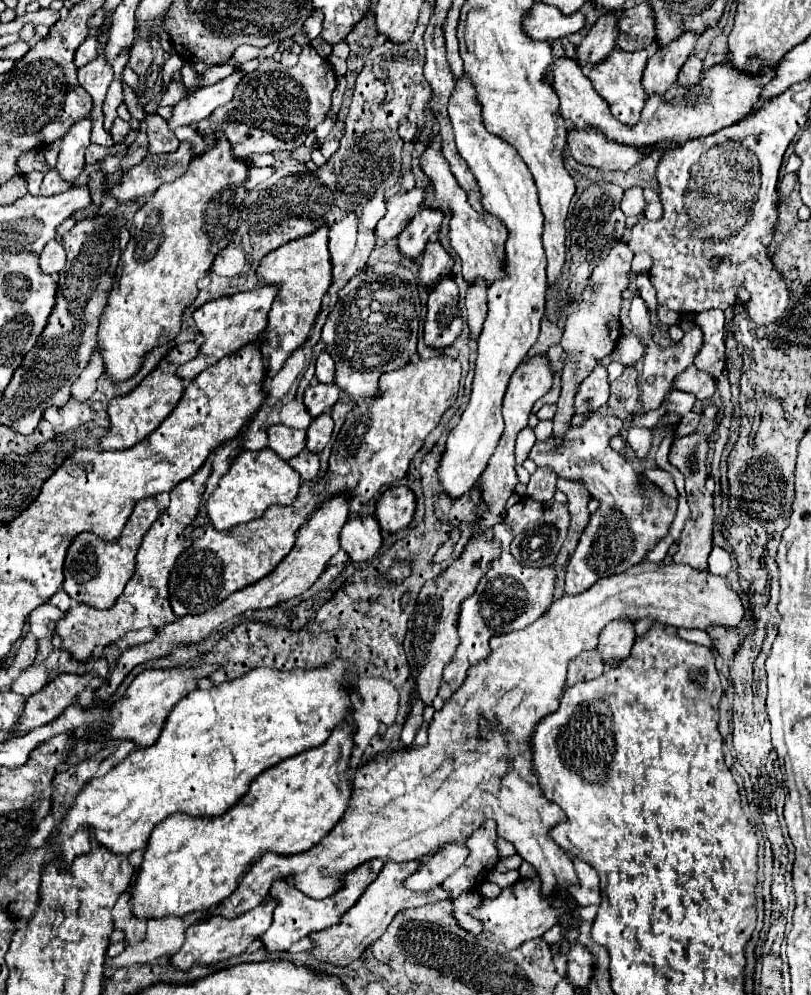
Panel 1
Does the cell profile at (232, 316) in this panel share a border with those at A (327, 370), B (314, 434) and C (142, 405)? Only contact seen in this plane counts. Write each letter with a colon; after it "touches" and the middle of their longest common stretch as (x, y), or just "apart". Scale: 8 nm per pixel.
A: apart
B: apart
C: touches (186, 362)

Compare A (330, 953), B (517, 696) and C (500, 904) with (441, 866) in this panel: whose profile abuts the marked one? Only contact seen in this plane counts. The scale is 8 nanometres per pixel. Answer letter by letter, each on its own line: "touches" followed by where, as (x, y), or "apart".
A: touches (414, 890)
B: touches (450, 842)
C: apart

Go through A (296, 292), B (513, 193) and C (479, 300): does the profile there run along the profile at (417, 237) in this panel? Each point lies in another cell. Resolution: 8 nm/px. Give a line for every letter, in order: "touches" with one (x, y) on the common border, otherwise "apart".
A: apart
B: apart
C: apart

